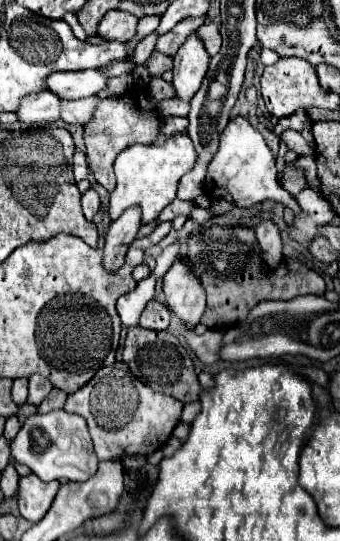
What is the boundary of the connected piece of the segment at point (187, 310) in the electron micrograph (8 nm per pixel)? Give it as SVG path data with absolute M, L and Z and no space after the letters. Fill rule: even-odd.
M176 259L164 275L164 293L168 307L184 323L196 325L206 309L206 293L200 279L192 273L190 265Z

